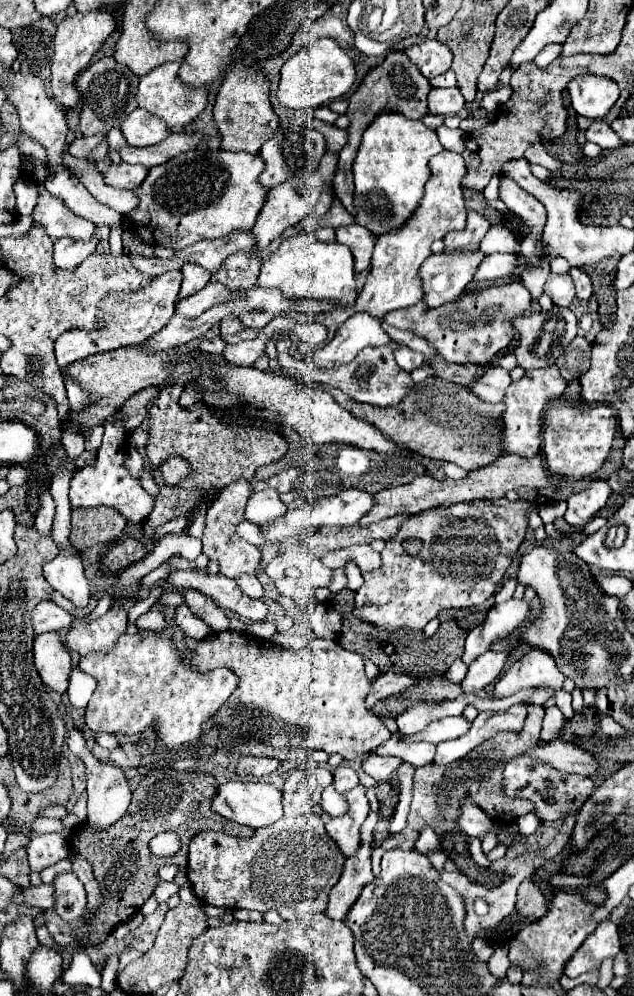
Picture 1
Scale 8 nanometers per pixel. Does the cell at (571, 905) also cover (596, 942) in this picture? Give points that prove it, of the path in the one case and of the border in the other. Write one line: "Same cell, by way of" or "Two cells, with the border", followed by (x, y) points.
Two cells, with the border (564, 974), (563, 969), (567, 961), (570, 961), (571, 955), (577, 949), (580, 949), (583, 941), (591, 933), (595, 932), (597, 924)

